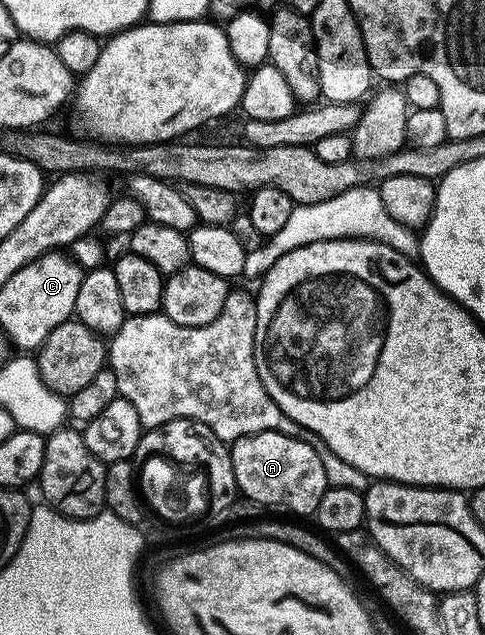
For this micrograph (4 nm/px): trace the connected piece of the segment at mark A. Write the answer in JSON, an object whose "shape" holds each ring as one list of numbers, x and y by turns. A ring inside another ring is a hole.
{"shape":[[258,432,230,441,229,447,235,488,246,499,264,506,280,504,296,512,291,514,299,518,314,517,321,503,321,494,325,494,329,485,325,478,325,466,321,466,321,458,317,458,317,450,313,450,309,442,280,432]]}

